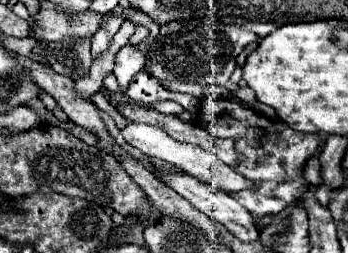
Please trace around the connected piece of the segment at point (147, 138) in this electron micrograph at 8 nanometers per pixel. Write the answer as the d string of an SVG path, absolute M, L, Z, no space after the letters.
M127 119L127 125L121 129L121 137L123 137L129 145L133 145L135 149L139 149L139 151L143 151L143 153L147 153L147 155L151 155L151 157L169 161L169 163L181 167L183 171L191 173L193 177L197 177L197 179L201 179L201 181L205 181L205 183L209 183L209 185L213 185L215 189L221 189L221 191L225 191L225 193L243 191L243 189L249 189L249 187L251 187L249 181L247 181L243 175L239 175L239 173L235 173L233 169L229 169L229 165L225 165L215 153L205 151L205 149L201 149L201 147L197 147L197 145L173 141L173 137L169 137L165 131L161 131L161 129L153 127L153 125L137 123L137 121Z

